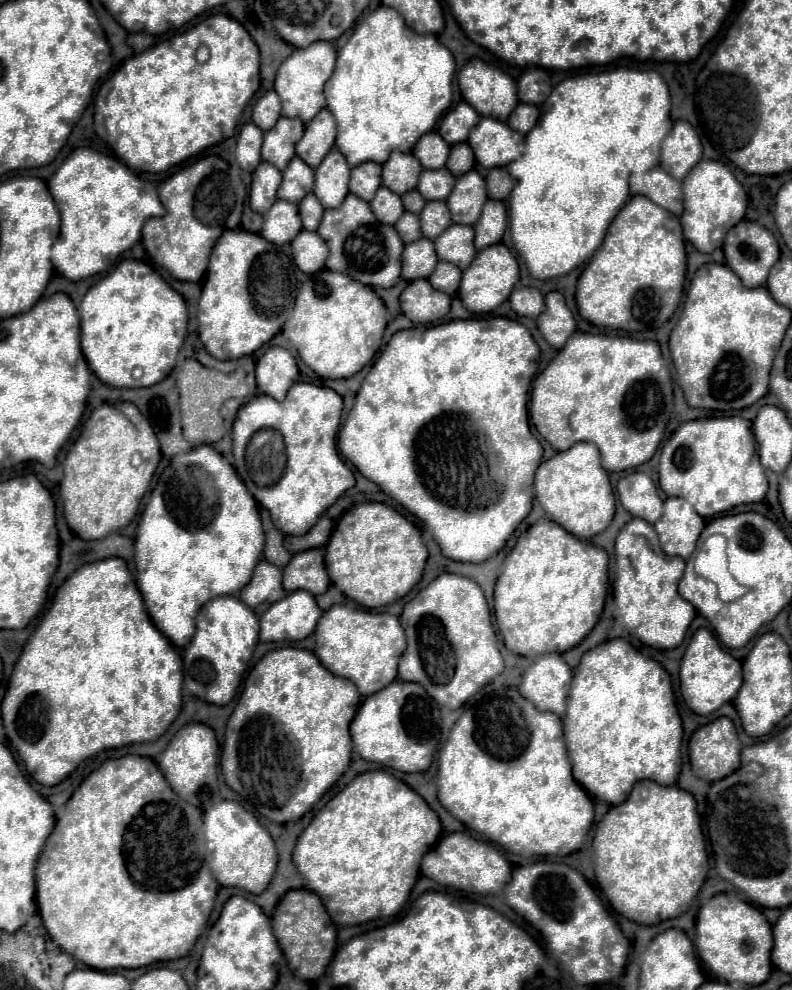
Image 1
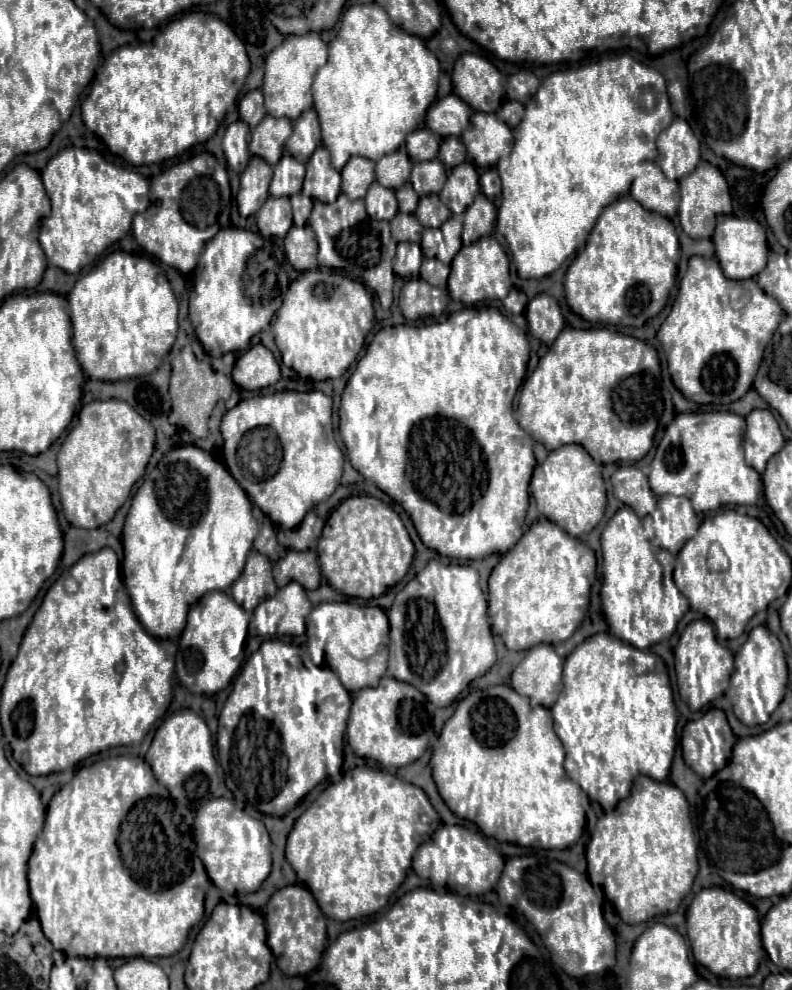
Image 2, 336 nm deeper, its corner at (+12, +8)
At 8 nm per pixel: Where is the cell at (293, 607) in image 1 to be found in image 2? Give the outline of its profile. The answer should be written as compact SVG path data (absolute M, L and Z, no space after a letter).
M290 582L288 587L280 587L274 597L256 607L248 634L262 637L302 635L310 611L312 603L308 601L304 587L298 582Z

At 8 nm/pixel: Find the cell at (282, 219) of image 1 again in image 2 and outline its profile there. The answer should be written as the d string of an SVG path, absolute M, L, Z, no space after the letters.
M268 197L256 213L258 231L264 237L284 237L292 227L292 209L288 197Z

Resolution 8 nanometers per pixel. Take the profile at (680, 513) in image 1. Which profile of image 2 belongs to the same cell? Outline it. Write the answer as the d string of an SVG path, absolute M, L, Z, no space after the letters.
M676 495L660 497L656 511L642 521L650 543L668 549L674 555L698 531L700 525L690 501Z

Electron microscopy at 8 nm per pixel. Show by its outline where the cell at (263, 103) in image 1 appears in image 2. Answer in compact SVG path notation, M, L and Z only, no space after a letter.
M254 89L254 91L246 93L242 97L242 101L238 103L238 111L240 111L242 121L246 121L250 127L256 127L256 123L260 123L260 119L266 115L262 91Z

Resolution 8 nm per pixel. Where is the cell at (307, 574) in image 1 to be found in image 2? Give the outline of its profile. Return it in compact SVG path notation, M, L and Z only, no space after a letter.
M288 551L274 563L274 581L284 587L290 581L298 581L304 589L316 589L320 585L318 555L314 551Z

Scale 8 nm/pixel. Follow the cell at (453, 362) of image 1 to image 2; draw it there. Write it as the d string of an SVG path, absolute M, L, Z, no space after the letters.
M470 307L464 311L452 313L442 323L432 323L432 325L424 325L424 327L394 325L394 327L380 329L374 335L372 343L368 345L366 355L358 361L352 377L346 383L346 389L342 393L340 437L346 445L352 467L366 479L374 481L376 487L382 489L388 497L398 501L404 507L404 511L412 517L412 523L414 523L422 543L426 547L438 551L440 555L454 557L454 559L482 559L492 553L506 553L522 537L522 523L524 523L524 515L528 509L528 497L530 497L528 483L530 483L536 459L534 459L528 435L518 427L516 419L512 417L512 401L514 401L518 387L524 381L528 353L530 353L530 347L528 347L526 335L520 333L520 329L510 319L506 319L498 309Z

